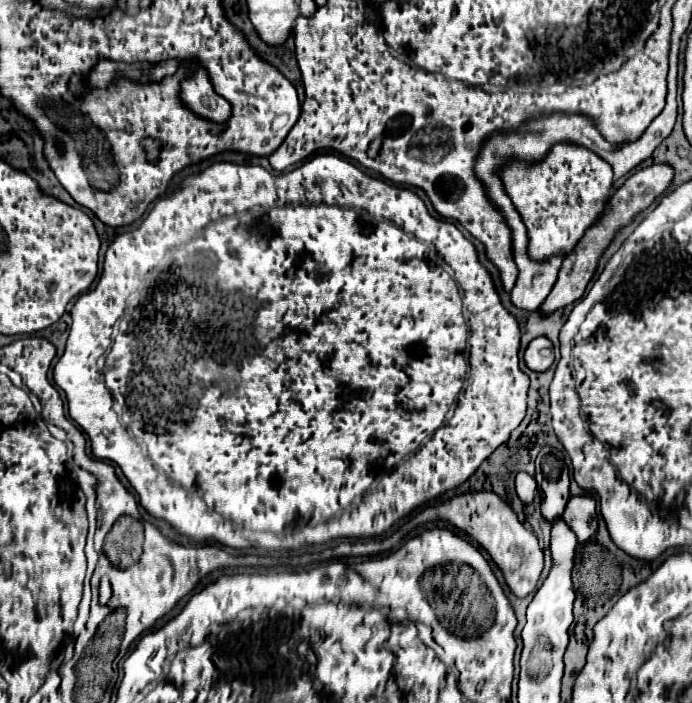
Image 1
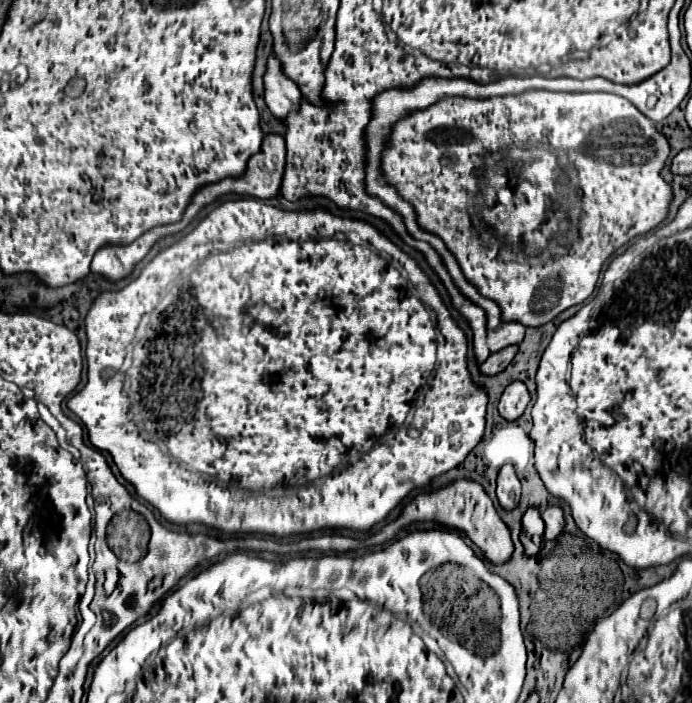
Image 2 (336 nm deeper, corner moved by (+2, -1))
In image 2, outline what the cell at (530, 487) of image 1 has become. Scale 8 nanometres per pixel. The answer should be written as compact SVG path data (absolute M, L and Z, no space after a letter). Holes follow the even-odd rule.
M503 465L497 477L497 501L505 511L511 511L519 505L521 483L515 475L513 465Z

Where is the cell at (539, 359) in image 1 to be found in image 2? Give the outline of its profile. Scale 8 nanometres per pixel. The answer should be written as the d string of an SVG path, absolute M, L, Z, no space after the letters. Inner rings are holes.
M513 381L499 399L499 415L505 421L517 421L529 403L529 391L521 381Z

